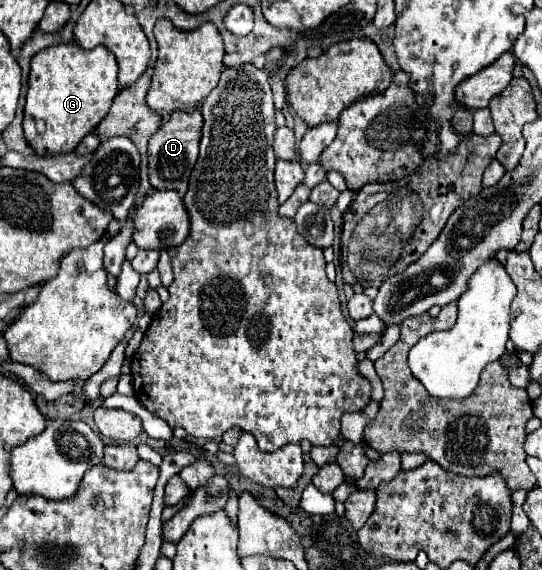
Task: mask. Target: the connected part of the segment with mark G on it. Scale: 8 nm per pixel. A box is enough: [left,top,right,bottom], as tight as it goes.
[23,42,117,156]

